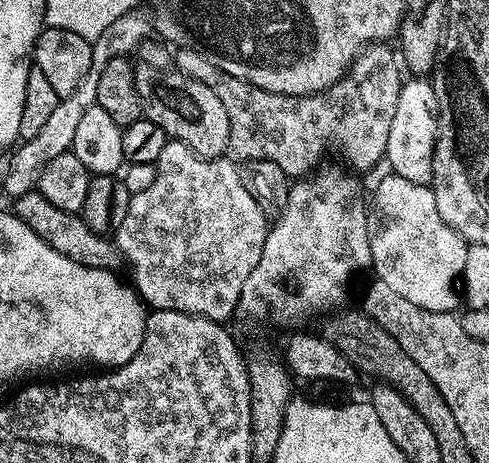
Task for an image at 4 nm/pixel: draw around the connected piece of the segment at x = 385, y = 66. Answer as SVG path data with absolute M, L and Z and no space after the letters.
M392 45L365 47L349 67L344 78L320 94L296 98L267 92L255 84L229 74L216 61L192 48L176 51L177 69L189 78L207 84L223 100L229 121L228 157L238 164L251 160L271 160L283 168L290 179L301 180L322 165L325 149L334 142L339 153L349 161L348 169L369 170L385 157L387 132L403 81L403 66Z

